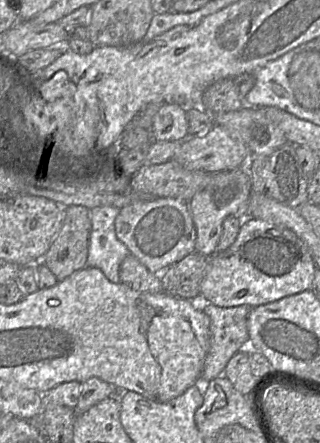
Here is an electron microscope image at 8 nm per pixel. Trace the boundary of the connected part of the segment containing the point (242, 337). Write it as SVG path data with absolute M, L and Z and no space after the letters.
M200 295L196 298L187 300L190 300L195 308L202 310L210 319L210 347L204 361L201 375L195 383L195 386L200 388L211 380L219 376L224 376L223 372L225 367L233 355L249 346L247 319L251 309L253 308L250 306L222 308L214 304L210 304L209 301L200 297Z

